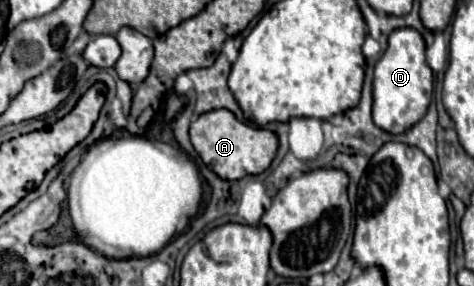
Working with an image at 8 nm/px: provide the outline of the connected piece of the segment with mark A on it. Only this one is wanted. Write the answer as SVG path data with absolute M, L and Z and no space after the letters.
M214 109L210 113L202 113L190 125L190 141L202 161L222 179L234 181L244 175L258 175L270 167L272 159L278 151L278 137L274 131L250 127L236 119L236 115L228 109Z

